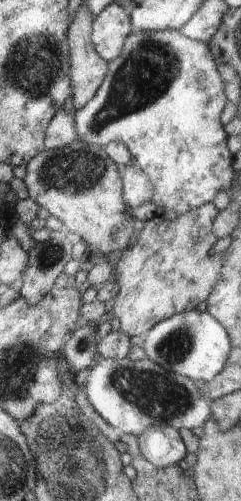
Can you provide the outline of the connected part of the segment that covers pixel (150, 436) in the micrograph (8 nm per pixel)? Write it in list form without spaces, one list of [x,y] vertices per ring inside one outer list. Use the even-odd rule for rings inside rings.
[[[167,425],[147,427],[138,438],[141,454],[158,467],[177,465],[188,453],[179,431]]]

